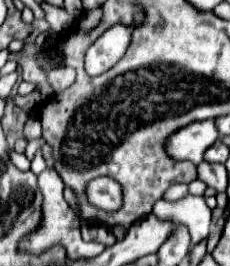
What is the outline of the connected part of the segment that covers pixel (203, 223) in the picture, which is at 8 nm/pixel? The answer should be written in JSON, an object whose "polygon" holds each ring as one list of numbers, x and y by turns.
{"polygon":[[186,195,178,201,166,201,160,199,154,209,154,215,160,219,168,219,174,223,184,223,192,235,192,241,198,243,210,233,210,207,206,205,204,197]]}

